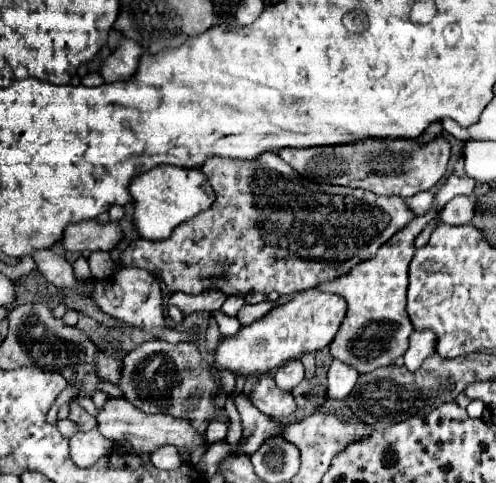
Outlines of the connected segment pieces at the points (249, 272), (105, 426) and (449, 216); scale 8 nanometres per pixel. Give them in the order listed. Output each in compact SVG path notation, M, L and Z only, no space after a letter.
M263 152L251 160L213 156L205 160L201 172L215 192L213 206L183 222L173 230L169 240L149 242L139 238L131 242L119 256L117 264L121 268L143 268L159 276L169 292L185 292L191 296L203 294L211 290L211 286L225 296L247 296L251 292L265 296L271 292L291 294L347 274L355 264L373 258L379 246L415 218L415 212L401 196L387 198L365 190L309 182L273 152Z
M109 398L103 406L103 410L97 414L97 424L103 432L103 436L109 436L111 440L129 440L135 452L155 452L159 446L173 444L179 452L195 452L201 448L207 448L209 442L205 438L205 432L199 432L191 420L181 420L165 414L145 414L137 412L133 404L129 404L125 398Z
M457 196L451 202L443 206L439 212L441 222L451 224L451 226L461 226L461 224L471 224L475 216L475 202L469 196Z

